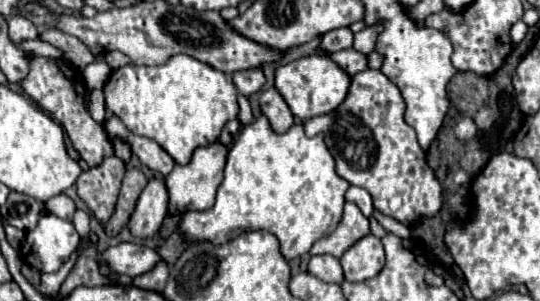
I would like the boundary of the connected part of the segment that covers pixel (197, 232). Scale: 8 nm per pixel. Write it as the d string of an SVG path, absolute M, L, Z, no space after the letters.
M259 116L251 124L247 124L233 142L227 154L225 178L217 188L215 204L209 210L191 210L189 214L185 214L185 218L181 218L181 234L185 234L185 238L189 240L207 240L213 244L223 244L231 236L235 238L245 230L267 230L277 236L281 244L281 254L291 260L307 252L315 240L329 236L337 228L345 204L343 196L349 186L351 184L335 172L335 160L325 144L323 134L307 138L303 122L295 122L287 132L277 134L271 128L269 120L265 116Z

